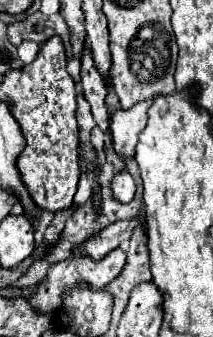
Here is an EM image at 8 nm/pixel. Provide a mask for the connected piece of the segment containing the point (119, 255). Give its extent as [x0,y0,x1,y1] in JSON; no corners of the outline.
[29,248,127,314]

